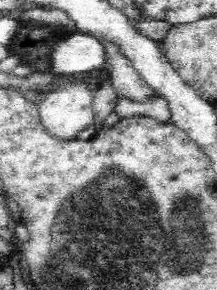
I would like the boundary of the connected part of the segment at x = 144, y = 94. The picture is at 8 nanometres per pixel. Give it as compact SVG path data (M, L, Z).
M105 43L109 59L105 65L108 69L107 79L112 83L120 98L132 102L150 102L158 96L157 92L142 80L136 69L118 51L116 46Z

